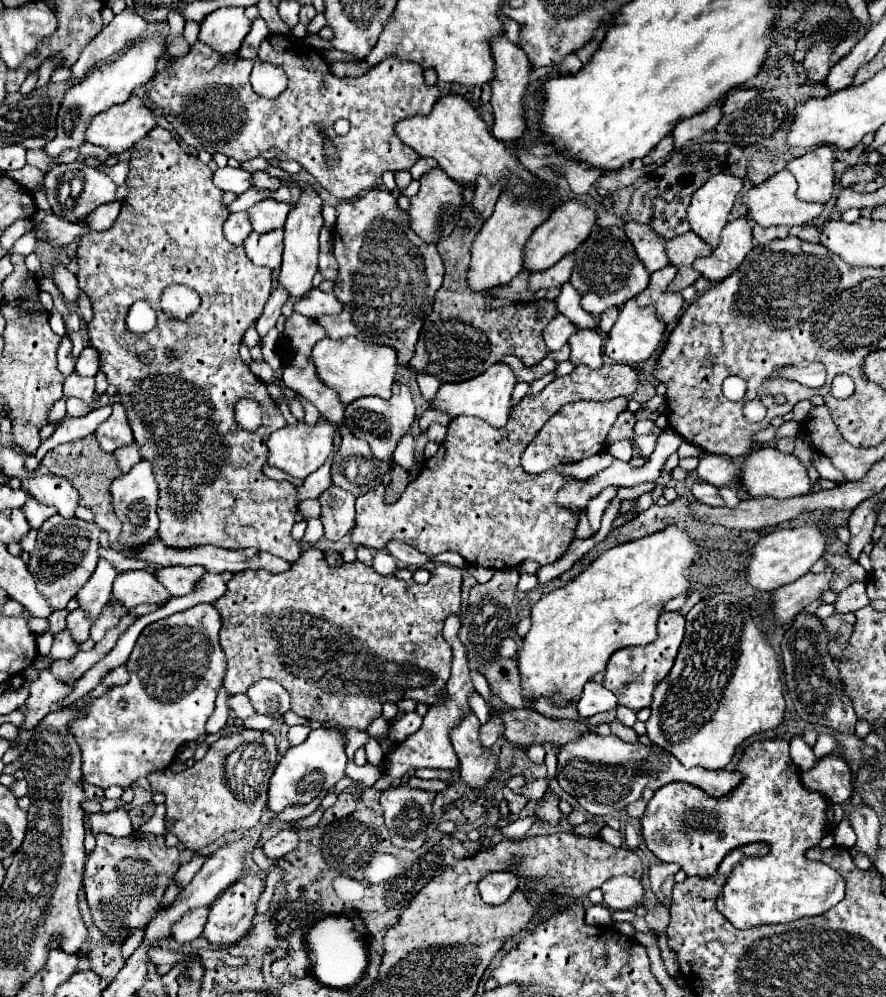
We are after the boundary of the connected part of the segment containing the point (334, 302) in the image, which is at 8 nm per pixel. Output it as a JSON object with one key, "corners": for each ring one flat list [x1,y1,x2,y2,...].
{"corners":[[313,288,307,298,301,298,295,304,295,312,315,318,319,314,339,314,341,312,341,302,335,298,335,294,325,294,319,288]]}

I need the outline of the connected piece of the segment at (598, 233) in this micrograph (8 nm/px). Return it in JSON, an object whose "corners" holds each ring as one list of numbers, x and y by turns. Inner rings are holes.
{"corners":[[599,228,589,234,589,238,575,250,575,266,569,280,581,294,581,308,589,314,601,314,611,306,621,306,625,300,635,298,649,284,649,272,637,258,631,240,625,236,623,228]]}

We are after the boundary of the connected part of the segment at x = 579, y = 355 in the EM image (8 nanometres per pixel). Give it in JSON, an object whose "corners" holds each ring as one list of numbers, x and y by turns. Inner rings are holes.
{"corners":[[577,330,569,338,571,346,571,356,569,362,573,366,589,366,589,368,599,368,603,366,603,352,601,352,601,334,597,330]]}

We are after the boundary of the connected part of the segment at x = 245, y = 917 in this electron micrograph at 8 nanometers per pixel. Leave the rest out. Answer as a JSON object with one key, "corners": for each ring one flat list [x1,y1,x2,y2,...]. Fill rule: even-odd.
{"corners":[[255,874,245,876,231,884,211,906,207,926,205,926,205,936,211,944,215,946,233,946,235,942,243,940,247,936,247,928,251,926,251,920,255,916,255,904,263,892,263,880]]}

